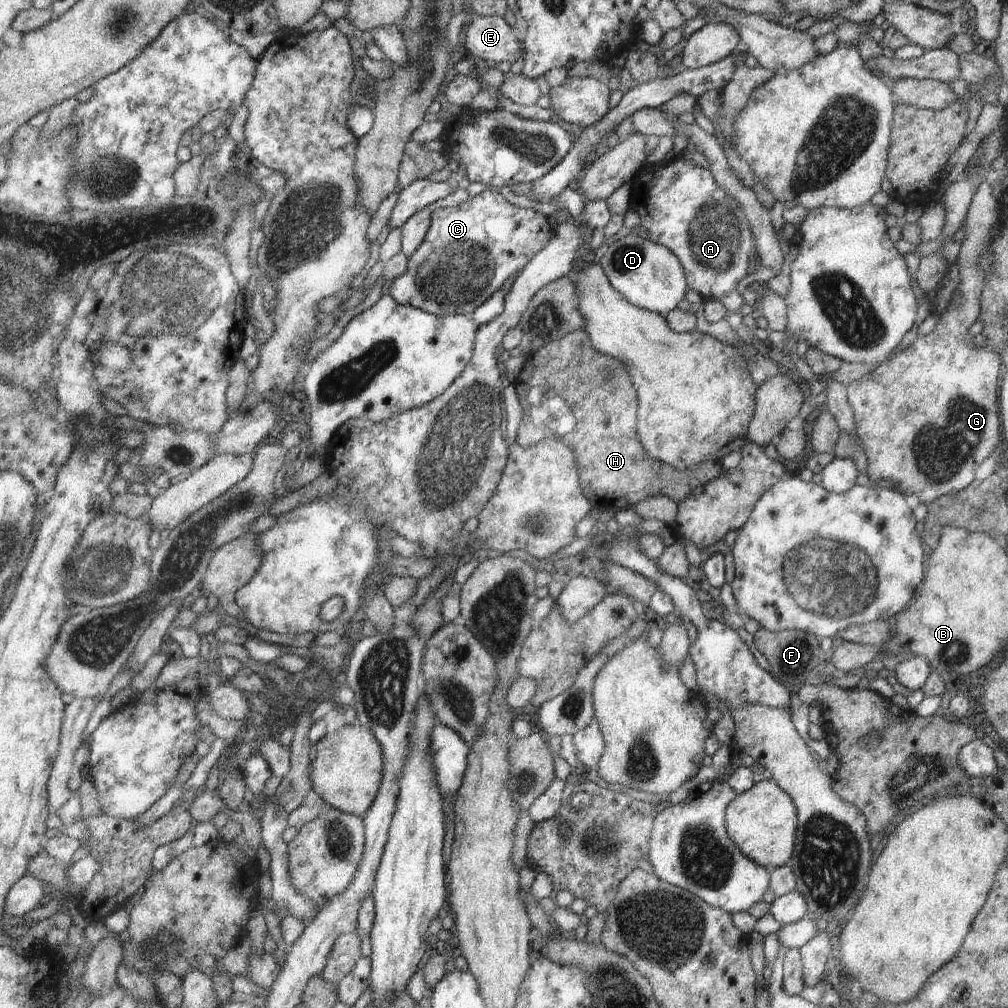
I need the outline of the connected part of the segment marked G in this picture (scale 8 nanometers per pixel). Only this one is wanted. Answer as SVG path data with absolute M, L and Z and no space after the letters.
M986 180L978 184L976 188L976 194L970 202L970 208L968 208L968 214L964 218L962 229L965 230L966 236L962 238L962 246L960 246L960 252L958 252L958 258L956 264L959 267L959 279L952 298L948 302L946 310L938 314L938 320L935 328L927 335L919 335L911 346L908 346L905 350L902 350L900 354L896 354L896 358L887 359L876 370L870 372L860 378L860 380L850 382L846 384L848 404L852 406L854 410L854 424L856 425L856 434L861 441L861 447L865 452L865 459L868 462L868 468L866 470L866 476L869 478L869 482L874 483L876 486L880 486L878 482L892 482L892 490L900 492L900 494L915 494L920 502L929 505L934 500L938 500L940 496L946 494L954 494L955 492L962 492L966 490L968 486L976 480L976 470L989 456L995 456L998 451L998 444L1002 439L1001 434L1001 416L999 415L999 381L1001 380L1000 364L1002 364L1001 356L998 356L996 352L988 350L983 346L974 346L972 344L973 336L970 335L970 327L974 322L978 320L980 316L980 304L981 304L981 292L983 287L987 287L987 280L985 280L985 273L980 270L980 262L982 262L982 252L984 248L989 246L992 242L990 237L990 229L992 226L998 224L998 200L992 195L991 184L988 184Z

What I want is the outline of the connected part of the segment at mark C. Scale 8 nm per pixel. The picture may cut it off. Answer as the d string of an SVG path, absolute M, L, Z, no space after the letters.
M488 188L456 207L438 208L433 212L432 228L424 244L409 258L408 269L394 280L389 293L406 306L422 308L436 316L465 314L470 317L506 286L508 278L517 278L524 272L538 253L552 242L555 230L548 215L535 209L514 206L499 189Z

